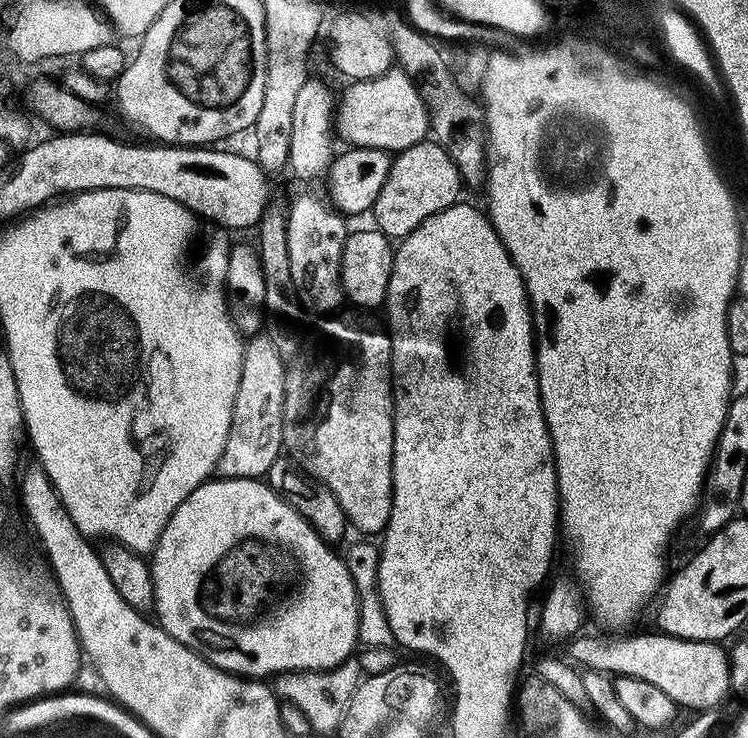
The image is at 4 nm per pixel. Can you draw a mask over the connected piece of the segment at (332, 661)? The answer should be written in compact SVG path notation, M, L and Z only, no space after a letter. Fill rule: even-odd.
M219 478L209 479L207 482L199 484L193 492L182 502L182 506L178 506L178 510L174 510L174 514L170 518L170 522L166 522L166 526L162 530L162 534L158 538L156 547L150 553L150 567L152 570L152 581L154 582L154 613L155 619L158 621L164 631L169 632L178 642L182 642L187 648L192 648L204 659L208 660L215 668L220 668L223 672L233 672L236 676L245 678L272 678L277 673L282 672L304 672L304 671L326 671L328 669L337 668L344 664L345 661L353 655L351 653L358 648L360 638L360 599L356 593L356 587L352 581L352 575L348 569L345 557L343 555L335 556L333 545L327 544L324 539L314 530L312 523L306 518L302 518L302 514L298 514L298 510L294 510L294 506L290 506L281 493L275 488L269 486L263 479L259 480L221 480ZM224 556L224 572L212 572L212 567L219 562Z

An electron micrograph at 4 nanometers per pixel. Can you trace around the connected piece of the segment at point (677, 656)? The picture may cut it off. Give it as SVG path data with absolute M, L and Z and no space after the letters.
M651 630L652 632L644 632L641 636L628 636L625 640L615 640L615 635L604 634L608 636L584 636L585 634L577 635L575 638L567 641L567 655L571 657L577 665L583 669L593 668L594 671L605 672L607 674L615 674L616 676L633 676L634 678L642 678L642 682L651 682L653 686L658 686L658 690L662 690L666 694L670 694L670 698L674 698L676 704L681 707L696 708L695 710L707 710L710 708L719 708L725 703L724 700L730 696L732 692L732 683L730 682L730 666L728 665L728 652L725 651L717 641L714 640L687 640L686 638L674 638L673 636L665 636L659 631Z

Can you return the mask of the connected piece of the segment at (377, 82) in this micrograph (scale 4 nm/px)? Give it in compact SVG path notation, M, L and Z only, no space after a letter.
M393 66L389 68L386 74L382 74L378 78L370 78L369 80L353 80L347 86L348 88L348 144L357 148L380 148L383 152L389 154L395 154L406 150L410 146L415 144L421 144L423 140L429 135L430 123L428 120L428 106L424 103L424 98L419 87L416 88L414 85L413 77L409 73L405 72L403 68L399 66Z

